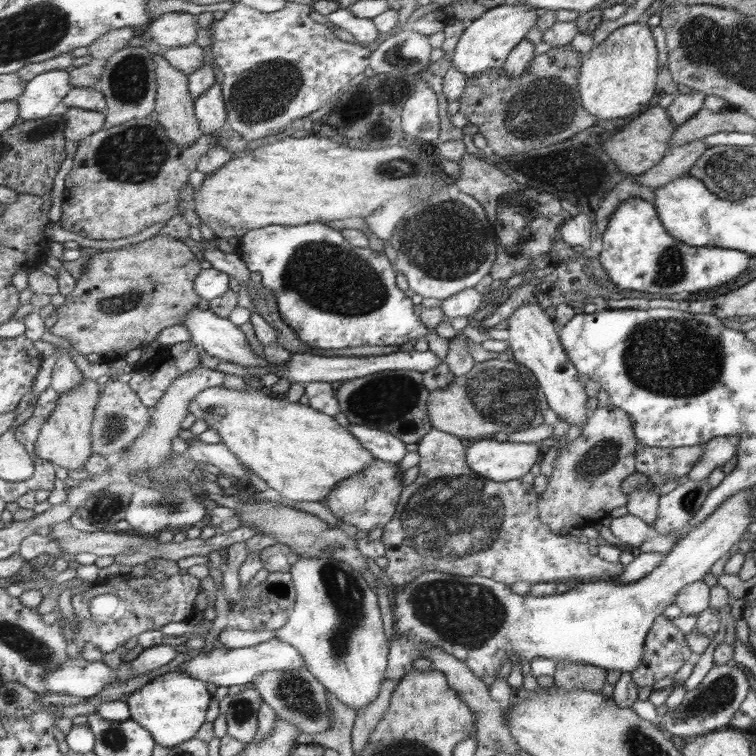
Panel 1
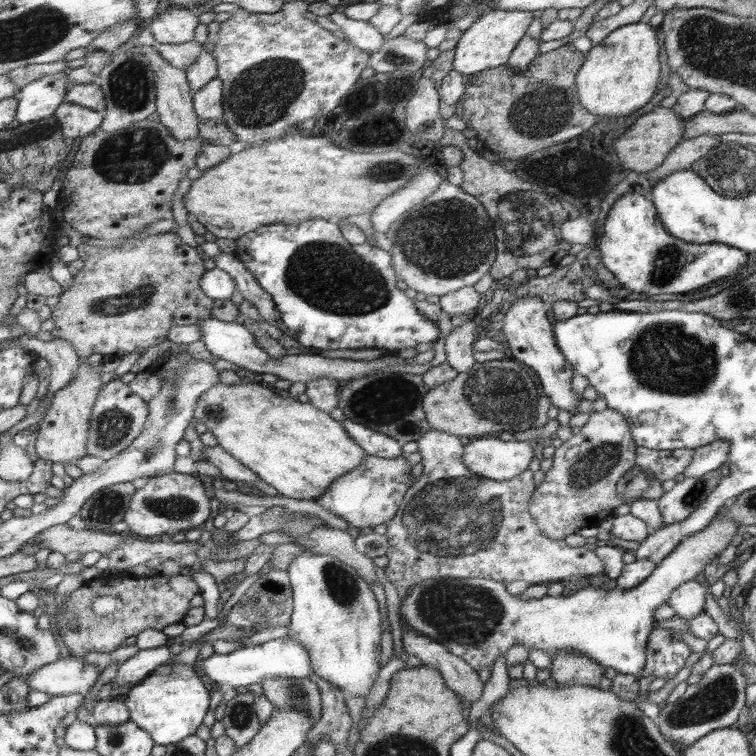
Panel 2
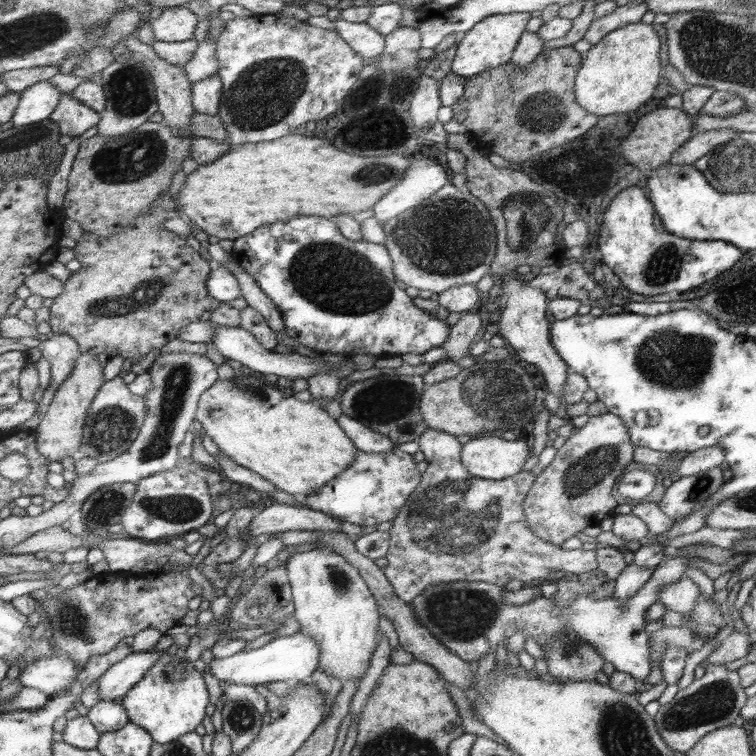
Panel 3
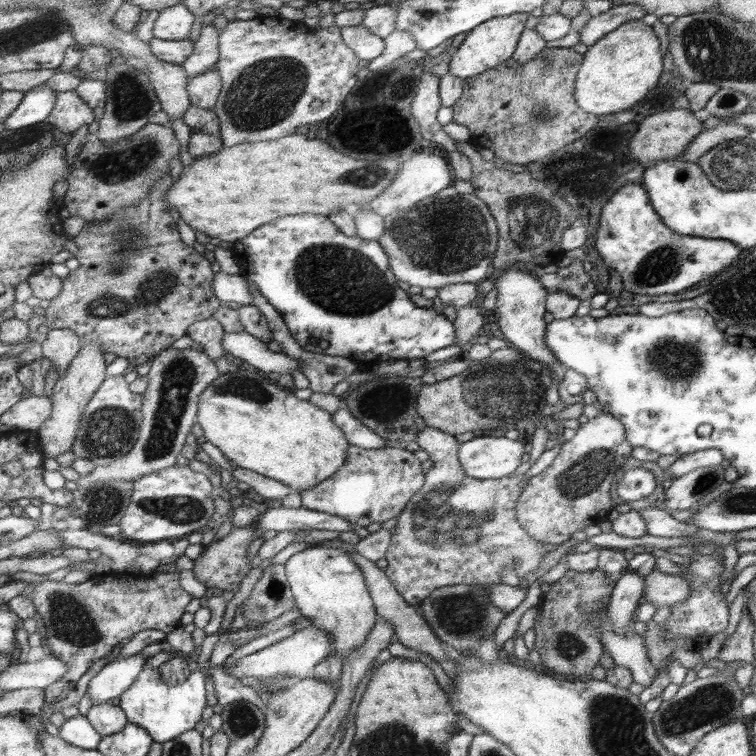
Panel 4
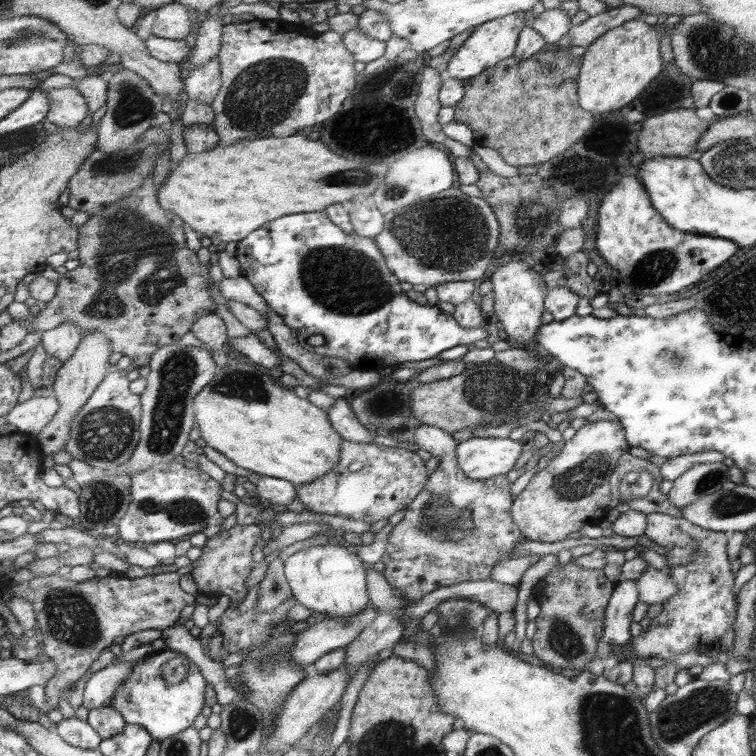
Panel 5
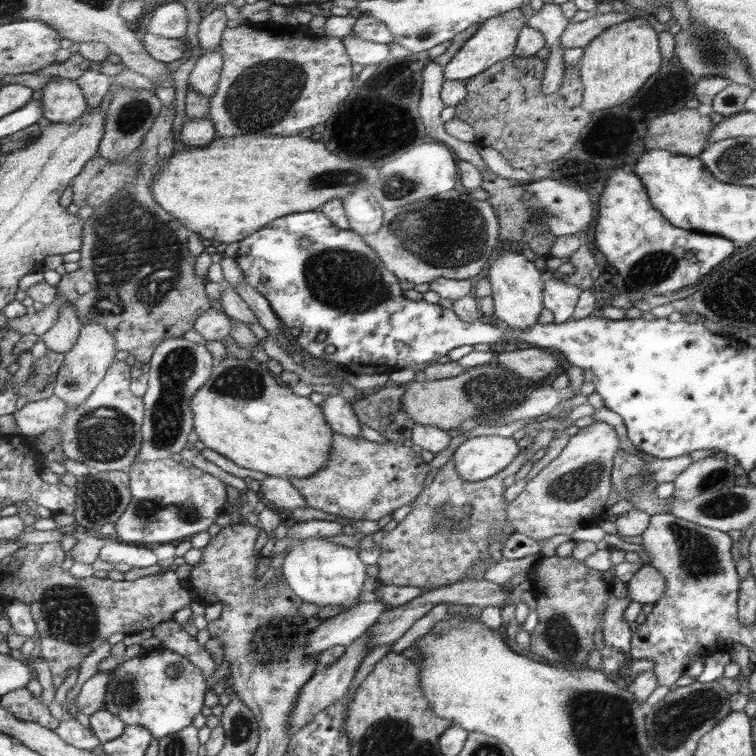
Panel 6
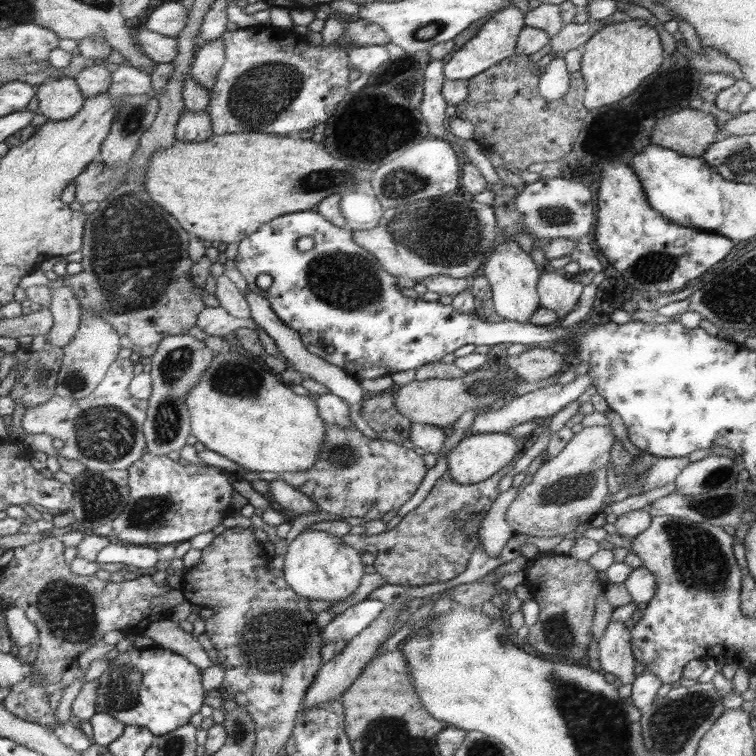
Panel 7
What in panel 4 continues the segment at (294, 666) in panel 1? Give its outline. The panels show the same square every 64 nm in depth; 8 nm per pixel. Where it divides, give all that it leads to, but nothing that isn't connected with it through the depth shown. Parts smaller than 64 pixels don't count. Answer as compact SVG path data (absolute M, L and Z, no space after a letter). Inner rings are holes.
M314 625L296 631L292 636L286 637L272 645L257 651L255 654L239 659L236 664L224 662L227 674L235 677L257 678L260 681L275 680L279 676L286 676L292 682L298 682L312 676L313 669L330 654L330 646L334 644L328 631L318 629Z

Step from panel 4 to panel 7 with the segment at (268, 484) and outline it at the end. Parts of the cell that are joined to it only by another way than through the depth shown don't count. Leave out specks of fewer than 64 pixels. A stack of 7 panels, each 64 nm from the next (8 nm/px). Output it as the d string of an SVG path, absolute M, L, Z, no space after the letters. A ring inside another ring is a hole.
M281 478L269 482L266 497L272 500L272 502L280 504L282 508L292 510L292 512L298 514L298 516L306 514L306 512L319 510L318 505L314 503L312 498L300 492L300 490L294 488L294 486L290 486L288 482L284 482Z

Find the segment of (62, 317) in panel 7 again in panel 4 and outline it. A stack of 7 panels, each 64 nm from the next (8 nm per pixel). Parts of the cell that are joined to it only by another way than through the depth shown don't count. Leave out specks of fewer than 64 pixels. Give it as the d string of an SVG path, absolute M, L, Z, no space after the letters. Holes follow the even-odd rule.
M68 328L51 329L41 337L43 356L51 360L51 364L58 371L58 376L64 373L70 361L74 360L83 345L82 340Z

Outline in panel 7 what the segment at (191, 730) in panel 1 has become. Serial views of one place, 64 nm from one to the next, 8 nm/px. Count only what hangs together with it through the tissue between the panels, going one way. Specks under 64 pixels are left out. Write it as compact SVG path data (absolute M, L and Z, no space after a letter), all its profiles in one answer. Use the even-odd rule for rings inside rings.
M150 647L129 648L124 654L110 655L108 669L97 679L98 711L108 712L125 726L148 728L162 736L187 725L192 714L204 704L204 686L200 670L175 651Z

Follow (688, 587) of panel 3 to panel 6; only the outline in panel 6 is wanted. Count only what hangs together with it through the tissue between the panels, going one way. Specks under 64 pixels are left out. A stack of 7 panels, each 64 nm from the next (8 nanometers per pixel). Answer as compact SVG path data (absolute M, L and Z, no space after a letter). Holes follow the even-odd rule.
M644 565L627 583L631 598L640 604L654 604L661 599L665 581L661 573L652 565Z

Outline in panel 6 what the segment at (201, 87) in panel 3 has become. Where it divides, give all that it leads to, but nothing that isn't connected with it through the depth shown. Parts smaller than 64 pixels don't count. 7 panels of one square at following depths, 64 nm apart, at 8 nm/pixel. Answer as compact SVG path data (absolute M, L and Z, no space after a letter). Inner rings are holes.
M221 48L203 52L190 74L188 88L207 98L214 97L222 80L223 61L224 52Z

